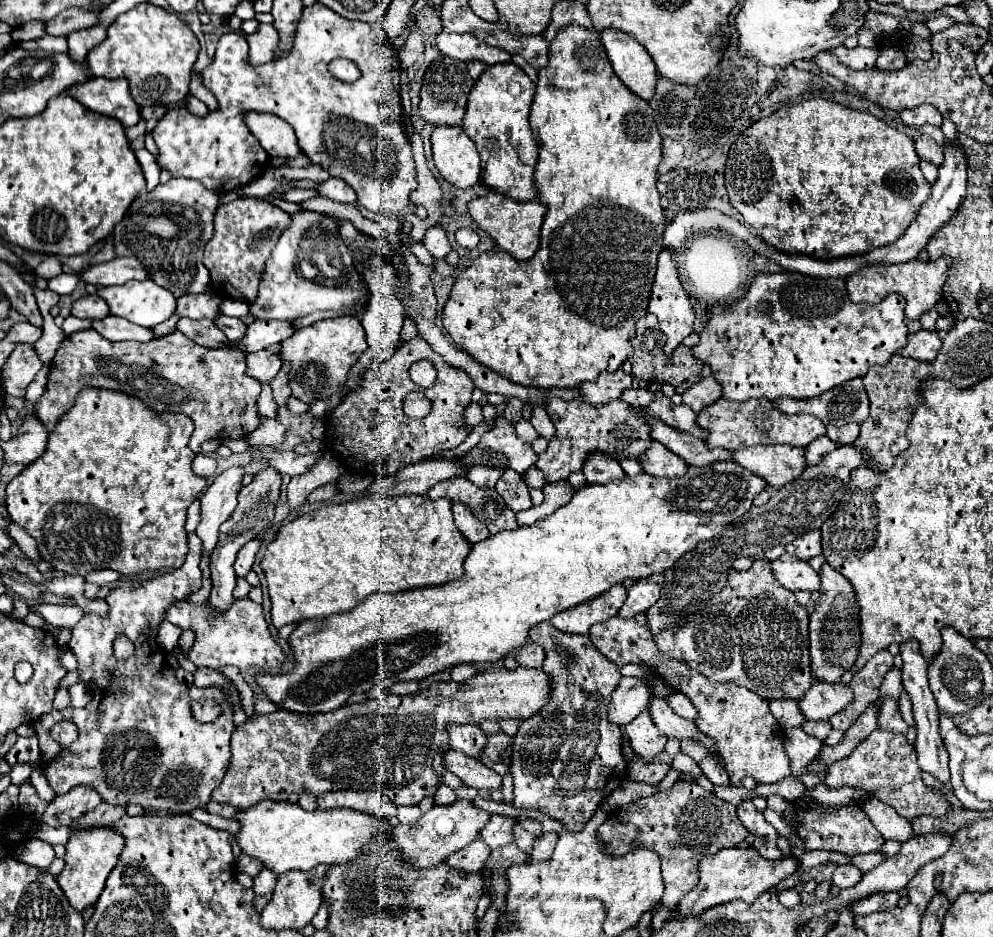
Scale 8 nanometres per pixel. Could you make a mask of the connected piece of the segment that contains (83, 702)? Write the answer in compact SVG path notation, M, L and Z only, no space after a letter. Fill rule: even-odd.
M77 683L68 689L71 697L71 705L74 708L85 707L92 699L92 696L84 683Z

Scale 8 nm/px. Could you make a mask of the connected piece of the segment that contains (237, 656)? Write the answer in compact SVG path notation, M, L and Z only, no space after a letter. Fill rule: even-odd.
M248 597L242 601L234 601L234 605L224 615L212 615L208 605L194 605L188 601L178 601L170 605L166 613L166 621L178 625L180 629L194 629L196 631L196 643L192 645L188 659L196 667L210 667L220 669L224 665L234 665L238 669L258 667L258 669L276 669L284 661L282 649L272 639L268 625L264 621L262 605L250 601Z

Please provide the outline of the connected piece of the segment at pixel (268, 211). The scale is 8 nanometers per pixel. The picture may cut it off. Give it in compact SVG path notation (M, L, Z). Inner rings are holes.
M240 197L228 205L220 205L214 217L214 237L204 249L204 265L210 271L212 289L224 297L250 303L258 293L264 263L288 223L288 213L262 199Z

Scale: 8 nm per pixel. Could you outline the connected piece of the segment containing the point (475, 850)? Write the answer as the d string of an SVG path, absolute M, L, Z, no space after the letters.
M476 839L474 843L466 845L462 851L456 851L454 855L450 855L446 859L446 863L450 867L456 869L464 869L464 871L482 871L486 865L486 859L490 857L490 847L486 847L486 843L482 843L480 839Z

